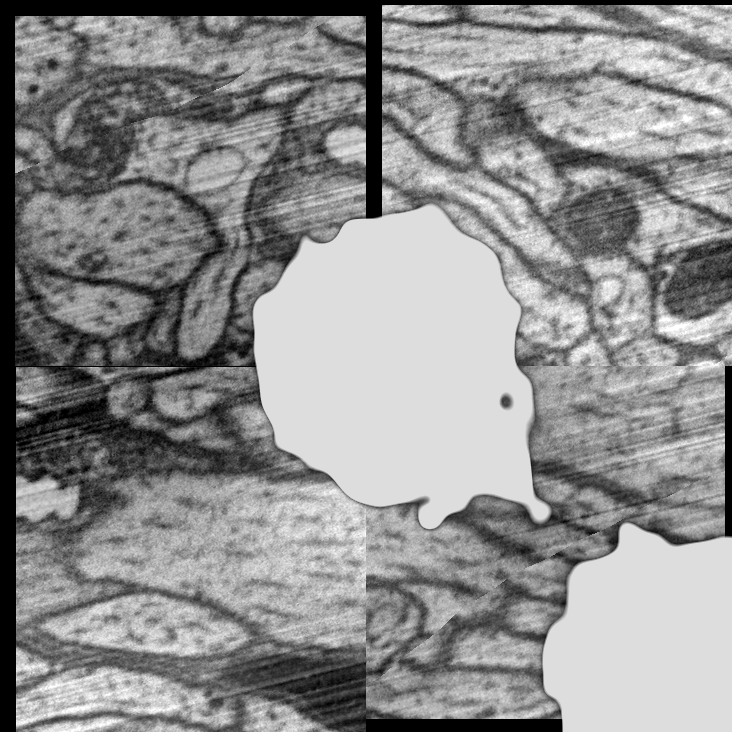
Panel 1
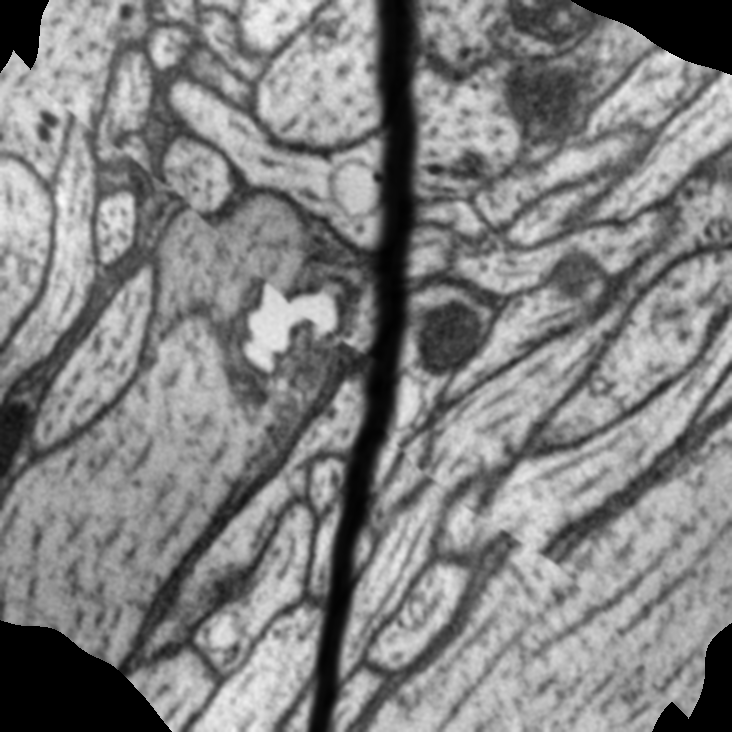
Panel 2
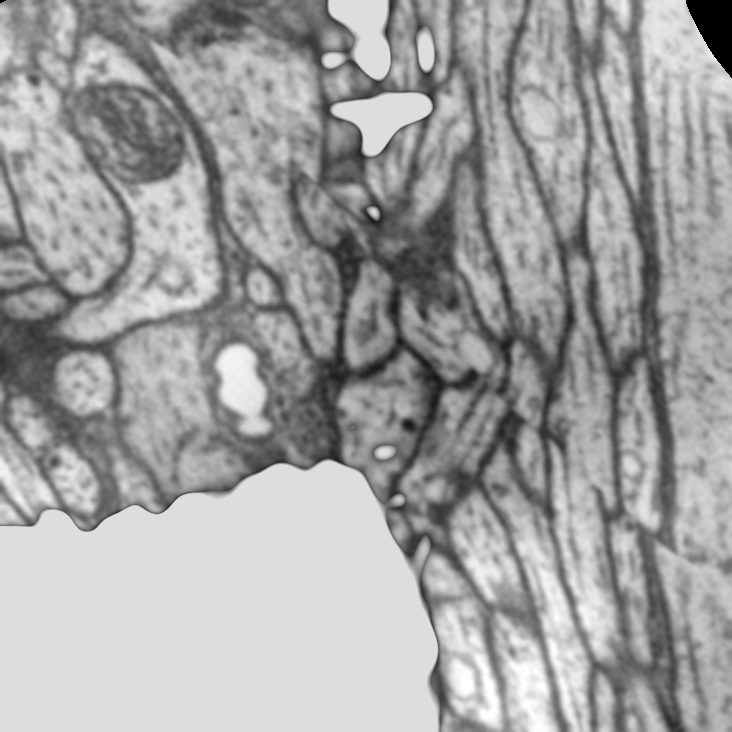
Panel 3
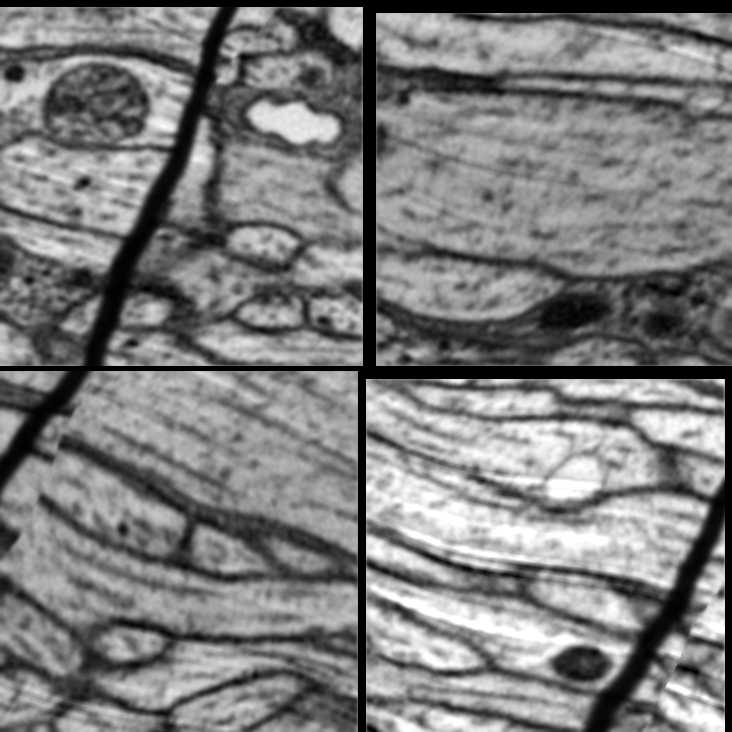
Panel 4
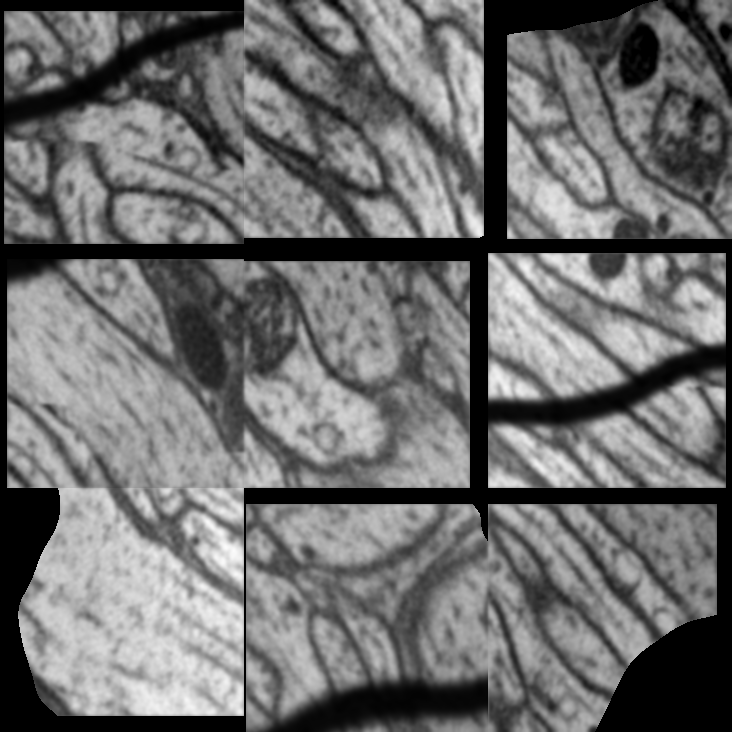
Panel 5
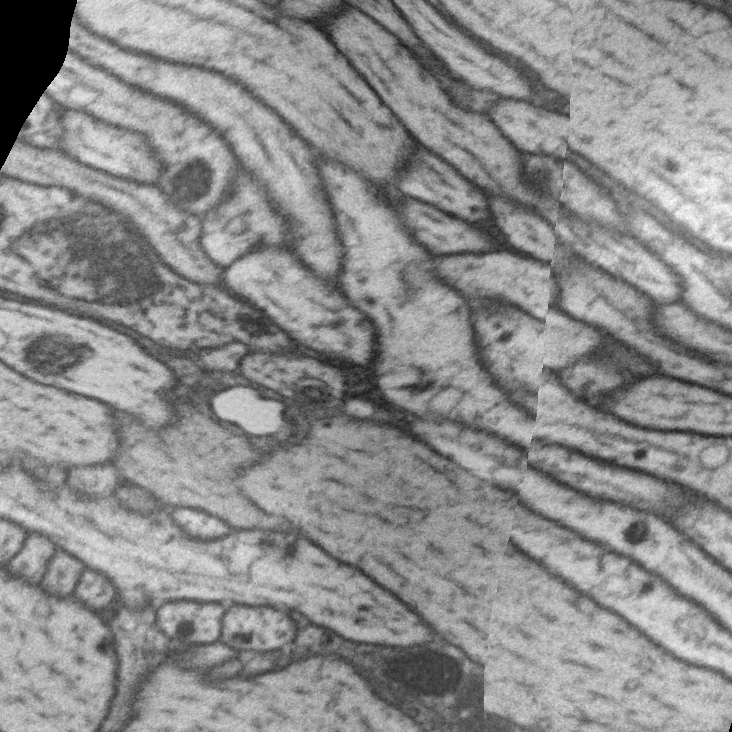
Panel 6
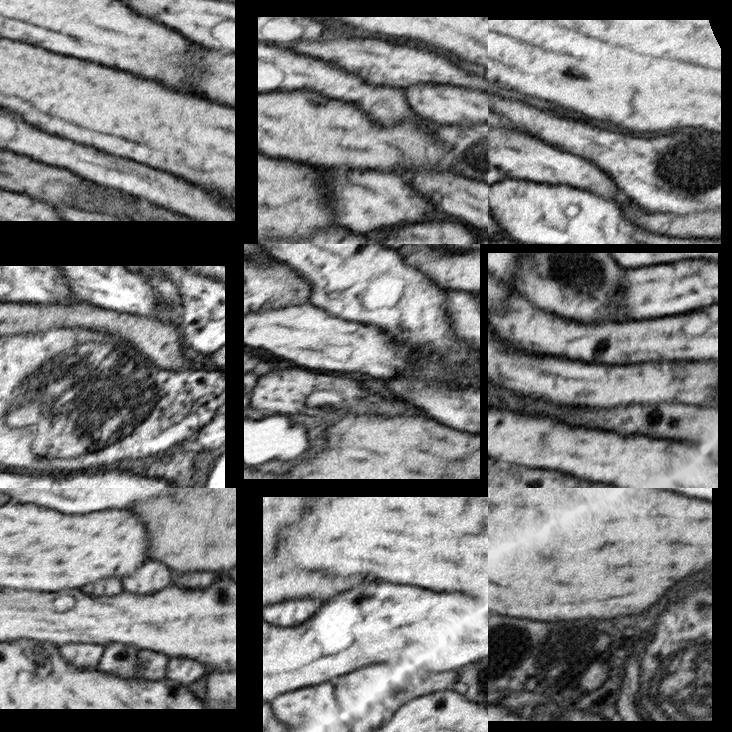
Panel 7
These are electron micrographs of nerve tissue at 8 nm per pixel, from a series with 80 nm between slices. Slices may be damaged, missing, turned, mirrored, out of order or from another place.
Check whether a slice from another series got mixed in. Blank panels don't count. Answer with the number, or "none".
none

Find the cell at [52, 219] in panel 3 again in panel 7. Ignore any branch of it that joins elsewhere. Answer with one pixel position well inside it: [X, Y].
[19, 547]

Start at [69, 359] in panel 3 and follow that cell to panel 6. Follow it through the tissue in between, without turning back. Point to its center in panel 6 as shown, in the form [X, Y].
[199, 525]

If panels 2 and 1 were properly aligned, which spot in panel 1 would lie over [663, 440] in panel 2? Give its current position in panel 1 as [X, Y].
[693, 57]

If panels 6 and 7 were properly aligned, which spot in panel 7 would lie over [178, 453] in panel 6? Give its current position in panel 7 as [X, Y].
[220, 513]

